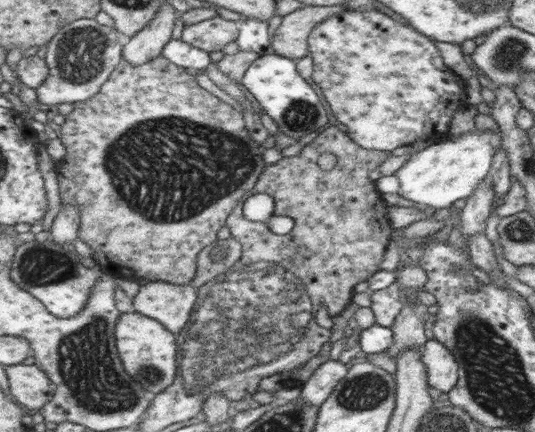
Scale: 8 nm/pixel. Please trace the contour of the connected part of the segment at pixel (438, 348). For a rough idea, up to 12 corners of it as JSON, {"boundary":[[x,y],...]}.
{"boundary":[[443,343],[421,348],[427,382],[443,394],[455,388],[458,361]]}

